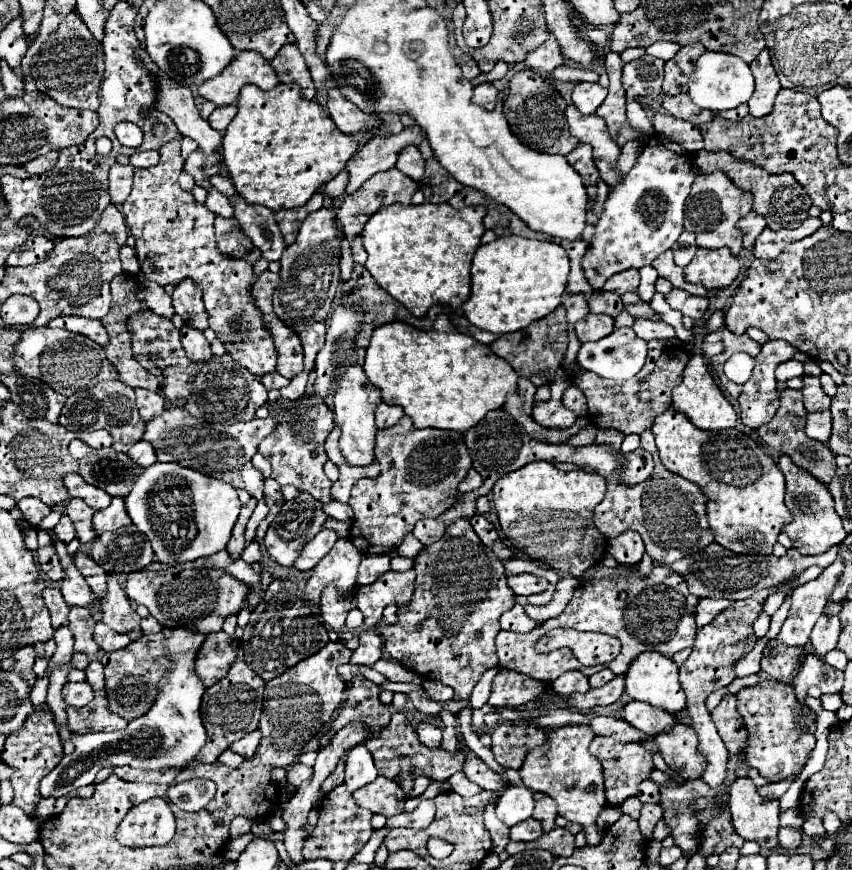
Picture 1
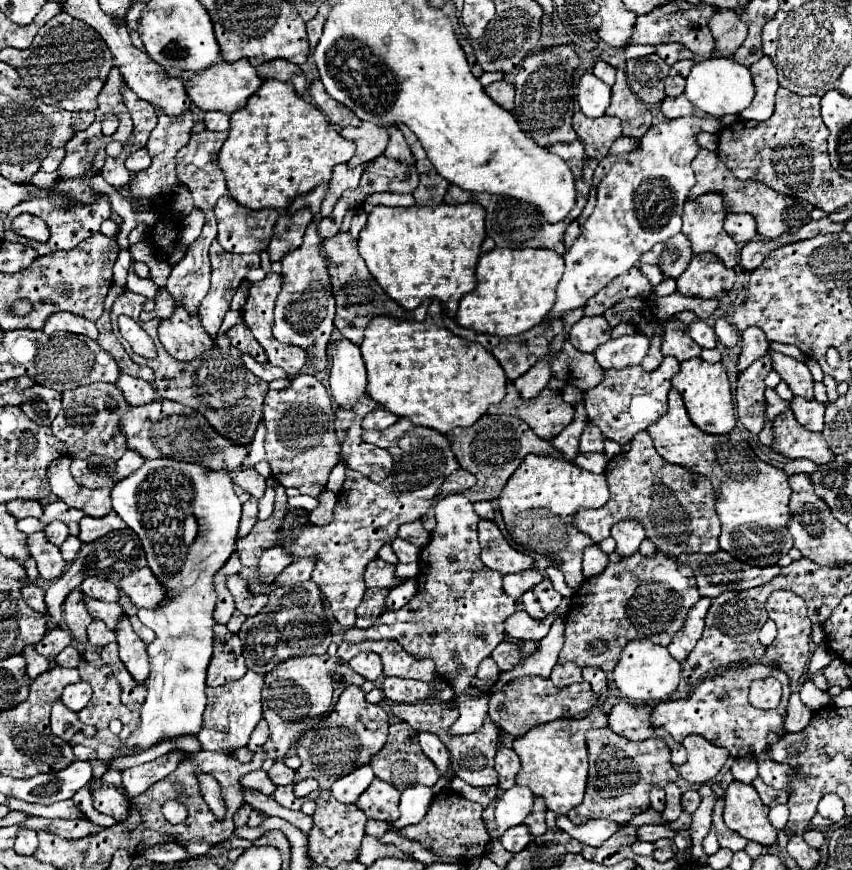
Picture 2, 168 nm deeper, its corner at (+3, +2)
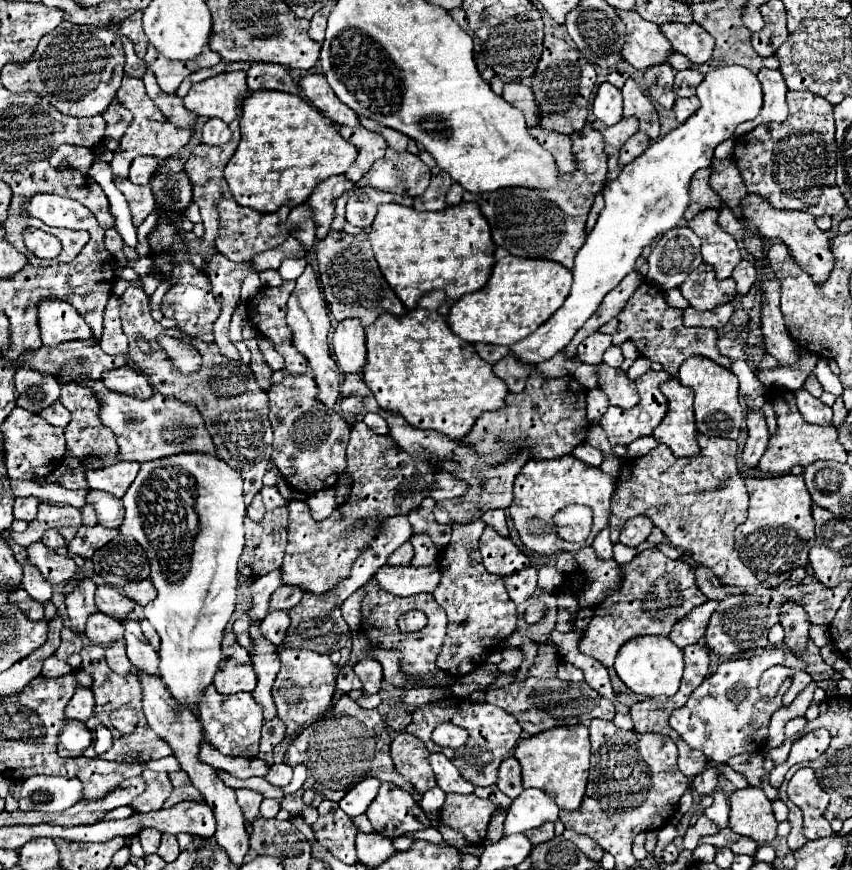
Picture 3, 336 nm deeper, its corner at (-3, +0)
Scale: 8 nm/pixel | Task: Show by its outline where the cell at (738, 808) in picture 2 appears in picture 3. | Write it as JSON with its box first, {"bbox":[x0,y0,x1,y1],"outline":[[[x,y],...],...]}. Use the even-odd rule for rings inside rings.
{"bbox":[729,787,777,845],"outline":[[[757,787],[737,789],[729,795],[729,827],[759,845],[771,845],[777,837],[777,819],[771,801]]]}

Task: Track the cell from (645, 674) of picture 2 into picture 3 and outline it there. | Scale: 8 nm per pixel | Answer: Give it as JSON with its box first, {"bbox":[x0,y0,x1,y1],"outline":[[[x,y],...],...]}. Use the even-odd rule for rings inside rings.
{"bbox":[615,637,683,697],"outline":[[[635,637],[619,649],[615,659],[615,671],[619,679],[641,697],[675,695],[683,677],[683,651],[669,637]]]}

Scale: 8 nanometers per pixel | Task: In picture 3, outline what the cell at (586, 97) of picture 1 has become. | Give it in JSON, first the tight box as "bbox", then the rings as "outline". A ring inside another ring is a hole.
{"bbox":[593,81,621,125],"outline":[[[607,81],[599,85],[593,99],[593,115],[605,125],[615,125],[621,121],[621,91],[615,85]]]}

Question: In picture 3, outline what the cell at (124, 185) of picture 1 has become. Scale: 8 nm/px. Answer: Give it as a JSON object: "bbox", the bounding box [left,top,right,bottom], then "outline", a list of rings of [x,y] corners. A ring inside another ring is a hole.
{"bbox":[109,75,193,179],"outline":[[[125,75],[123,81],[121,81],[121,87],[117,91],[117,101],[121,101],[133,113],[133,123],[125,131],[125,135],[121,139],[121,147],[119,147],[119,151],[115,151],[115,157],[109,163],[115,177],[127,179],[131,161],[137,155],[153,155],[153,157],[159,157],[159,159],[167,159],[167,157],[175,155],[183,145],[189,143],[189,139],[193,135],[193,129],[177,129],[175,125],[171,125],[163,117],[163,113],[155,107],[155,103],[149,101],[149,95],[145,93],[145,87],[143,87],[141,79],[133,79],[133,77]]]}

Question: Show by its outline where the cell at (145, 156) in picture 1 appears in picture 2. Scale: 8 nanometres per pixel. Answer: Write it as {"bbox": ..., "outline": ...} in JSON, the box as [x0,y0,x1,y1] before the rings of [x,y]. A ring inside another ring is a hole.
{"bbox":[125,149,151,173],"outline":[[[139,149],[139,151],[135,151],[135,153],[129,155],[127,161],[125,161],[125,167],[129,169],[129,173],[143,171],[143,169],[147,169],[149,165],[151,165],[151,155],[149,155],[147,149]]]}

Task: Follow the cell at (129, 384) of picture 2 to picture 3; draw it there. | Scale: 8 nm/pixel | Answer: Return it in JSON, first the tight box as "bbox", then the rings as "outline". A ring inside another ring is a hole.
{"bbox":[101,367,153,397],"outline":[[[129,367],[107,371],[103,373],[101,379],[105,385],[109,385],[109,389],[117,393],[129,393],[131,397],[151,397],[153,395],[153,387],[149,385],[147,377],[139,375],[137,371]]]}

